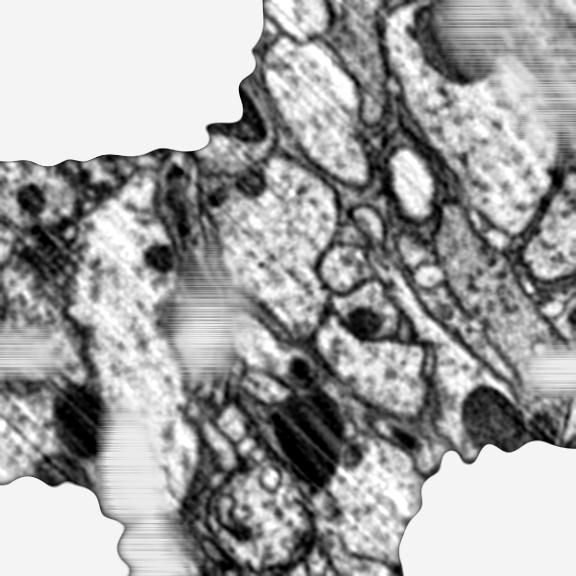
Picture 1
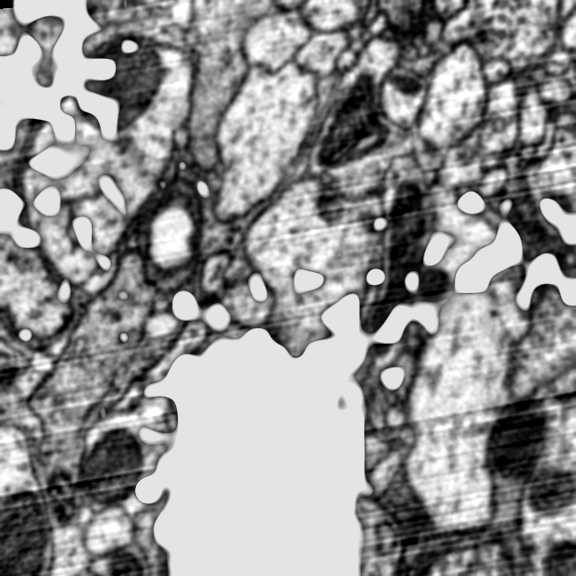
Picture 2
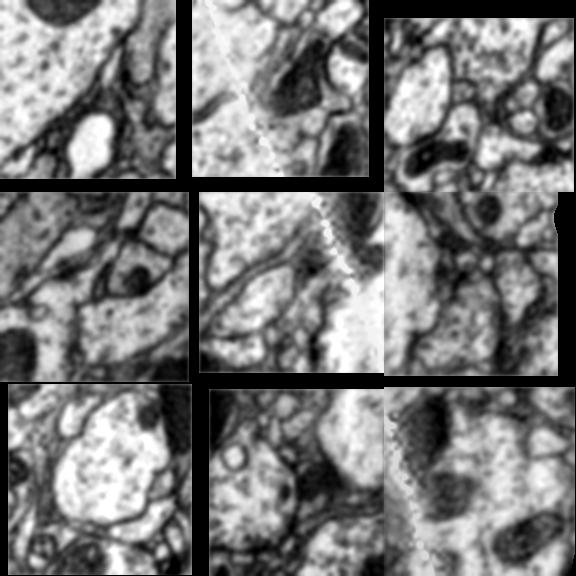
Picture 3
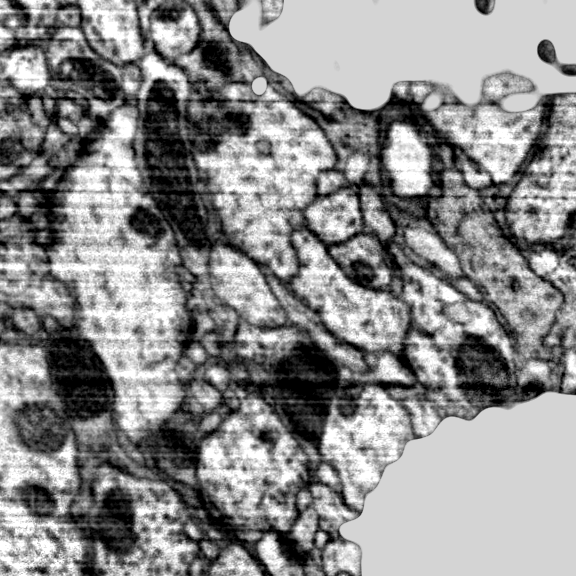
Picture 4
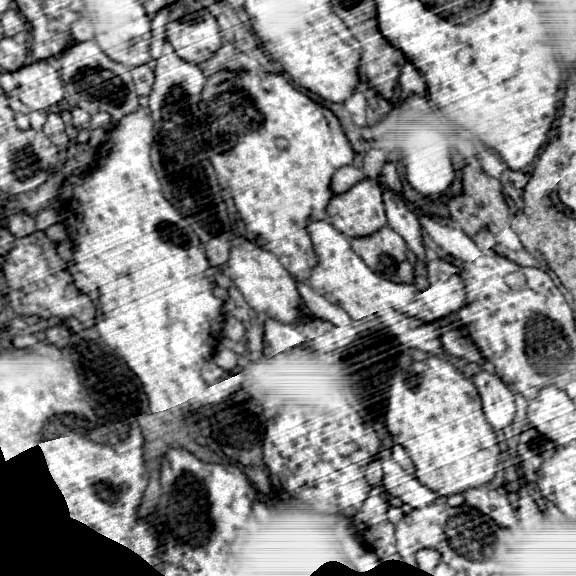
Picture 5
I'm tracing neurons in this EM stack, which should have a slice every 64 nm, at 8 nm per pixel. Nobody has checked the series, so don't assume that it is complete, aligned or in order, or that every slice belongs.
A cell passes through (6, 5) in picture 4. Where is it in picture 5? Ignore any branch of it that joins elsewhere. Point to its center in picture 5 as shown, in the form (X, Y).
(11, 20)

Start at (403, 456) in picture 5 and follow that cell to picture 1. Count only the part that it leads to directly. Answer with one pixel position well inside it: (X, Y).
(324, 505)

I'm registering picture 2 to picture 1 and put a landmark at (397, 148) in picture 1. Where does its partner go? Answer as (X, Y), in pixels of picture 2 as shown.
(184, 189)

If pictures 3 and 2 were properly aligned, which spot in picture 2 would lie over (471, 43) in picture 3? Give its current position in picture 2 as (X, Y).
(494, 26)

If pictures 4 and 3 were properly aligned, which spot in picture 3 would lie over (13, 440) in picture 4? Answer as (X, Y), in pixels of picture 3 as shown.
(475, 509)

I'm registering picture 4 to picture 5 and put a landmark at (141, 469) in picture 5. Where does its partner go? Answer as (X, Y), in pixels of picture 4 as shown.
(72, 478)

